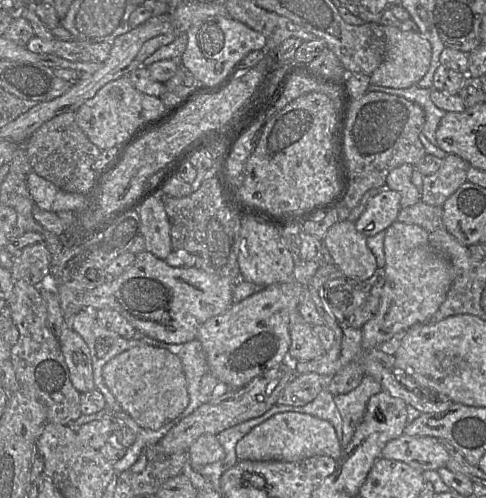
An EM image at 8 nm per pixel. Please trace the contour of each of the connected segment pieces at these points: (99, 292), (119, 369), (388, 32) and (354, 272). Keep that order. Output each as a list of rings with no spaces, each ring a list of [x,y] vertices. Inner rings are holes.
[[[145,250],[136,255],[134,264],[120,276],[89,291],[84,296],[84,306],[91,311],[115,310],[144,336],[181,344],[196,339],[202,324],[233,305],[234,286],[231,278],[211,275],[197,267],[171,267]]]
[[[151,345],[133,347],[108,361],[102,375],[122,409],[144,428],[160,429],[178,417],[189,404],[181,360],[165,348]]]
[[[383,26],[385,55],[383,62],[370,74],[370,84],[405,89],[416,85],[430,68],[432,46],[420,32],[402,31],[393,26]]]
[[[338,221],[328,229],[322,242],[331,255],[334,265],[347,277],[366,280],[378,268],[376,257],[367,246],[367,237],[356,229],[355,222]]]

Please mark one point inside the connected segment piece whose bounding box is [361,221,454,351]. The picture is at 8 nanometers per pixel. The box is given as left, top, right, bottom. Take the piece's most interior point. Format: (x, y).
(418, 278)

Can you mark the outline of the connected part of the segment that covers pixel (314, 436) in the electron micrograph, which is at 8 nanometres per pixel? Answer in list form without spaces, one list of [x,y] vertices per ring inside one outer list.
[[[277,413],[254,427],[237,442],[238,460],[294,462],[316,455],[326,455],[338,460],[342,447],[334,426],[316,416],[298,413]]]

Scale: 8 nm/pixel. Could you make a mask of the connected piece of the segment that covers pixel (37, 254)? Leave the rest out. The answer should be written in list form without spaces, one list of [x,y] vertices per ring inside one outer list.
[[[44,243],[26,246],[20,256],[14,256],[14,265],[9,270],[14,280],[24,280],[39,287],[51,272],[51,254]]]

